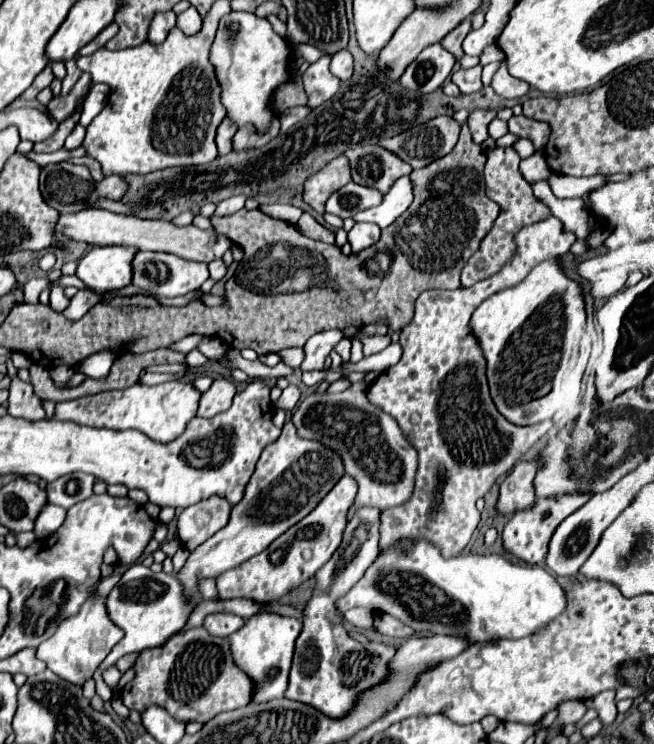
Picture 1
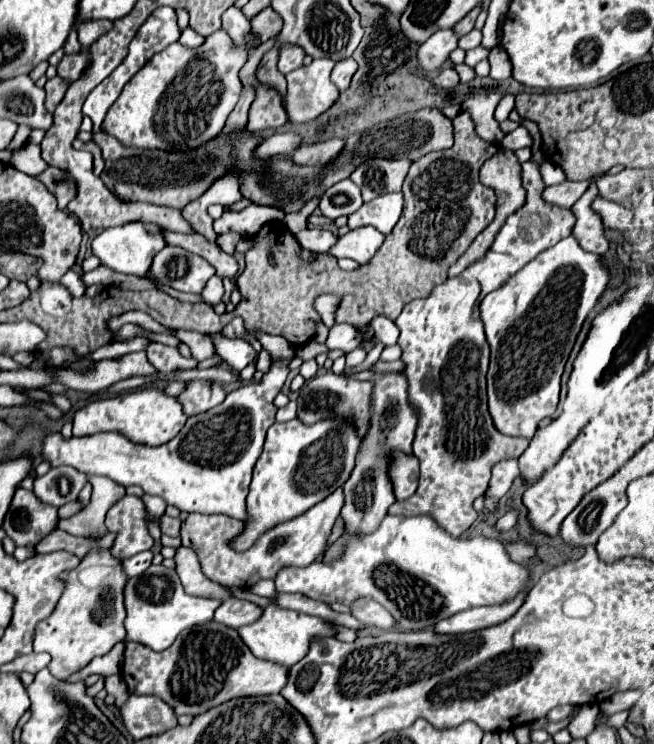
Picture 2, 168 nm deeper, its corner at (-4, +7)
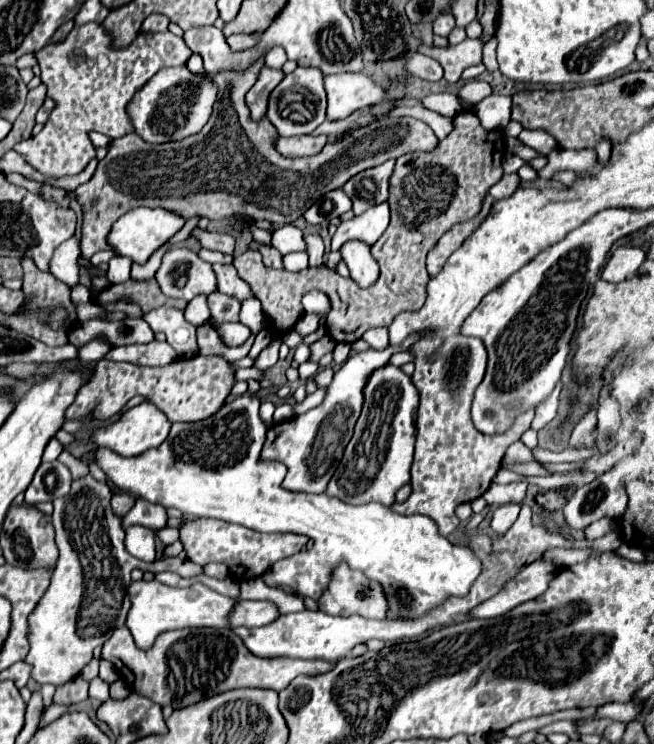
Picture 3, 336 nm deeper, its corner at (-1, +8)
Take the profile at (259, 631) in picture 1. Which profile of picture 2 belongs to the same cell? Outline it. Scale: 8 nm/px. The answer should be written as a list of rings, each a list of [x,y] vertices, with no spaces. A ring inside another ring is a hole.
[[[260,580],[250,588],[250,591],[254,594],[256,592],[258,596],[268,596],[270,598],[270,604],[264,608],[264,616],[260,620],[256,620],[254,624],[248,624],[248,626],[238,630],[242,640],[244,640],[244,644],[258,658],[264,658],[264,660],[270,660],[270,662],[276,662],[276,664],[284,664],[284,666],[290,668],[310,650],[312,638],[328,638],[328,636],[336,634],[334,624],[328,622],[328,620],[322,620],[322,618],[316,618],[316,616],[308,616],[308,614],[296,612],[296,610],[280,608],[274,602],[274,596],[276,596],[274,591],[276,591],[276,588],[273,580]]]

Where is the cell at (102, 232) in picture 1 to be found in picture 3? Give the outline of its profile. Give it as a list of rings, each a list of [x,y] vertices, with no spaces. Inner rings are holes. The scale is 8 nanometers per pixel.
[[[215,263],[213,271],[217,275],[217,291],[221,291],[225,295],[231,295],[231,297],[237,297],[239,301],[251,297],[251,289],[239,279],[233,263],[227,263],[227,265]]]

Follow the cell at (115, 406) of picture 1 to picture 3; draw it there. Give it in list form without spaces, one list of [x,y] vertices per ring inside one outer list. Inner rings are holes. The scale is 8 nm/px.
[[[147,401],[147,403],[141,403],[133,409],[127,409],[115,423],[93,429],[91,431],[91,441],[99,447],[109,447],[123,457],[135,457],[135,455],[141,455],[147,449],[159,447],[163,443],[163,439],[167,439],[169,429],[171,429],[171,425],[165,419],[165,413],[157,407],[153,407],[153,403]]]

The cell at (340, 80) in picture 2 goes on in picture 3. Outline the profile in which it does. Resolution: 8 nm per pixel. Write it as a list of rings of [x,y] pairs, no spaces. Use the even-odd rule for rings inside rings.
[[[341,73],[325,77],[327,119],[343,119],[355,109],[379,103],[385,91],[361,73]]]

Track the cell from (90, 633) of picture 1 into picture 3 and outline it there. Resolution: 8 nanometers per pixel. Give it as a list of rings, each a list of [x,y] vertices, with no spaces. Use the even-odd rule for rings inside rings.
[[[91,475],[73,481],[71,485],[71,493],[63,499],[55,499],[55,511],[53,511],[53,527],[55,527],[55,541],[59,547],[59,559],[51,577],[51,585],[45,591],[45,595],[41,597],[39,605],[35,607],[35,611],[29,615],[29,655],[27,655],[27,663],[33,665],[31,677],[45,685],[45,683],[53,683],[53,685],[63,685],[67,681],[71,681],[73,677],[77,677],[81,673],[81,669],[93,659],[93,651],[97,647],[103,647],[105,639],[109,639],[109,635],[113,635],[113,631],[121,625],[125,625],[125,617],[127,617],[127,609],[129,609],[129,597],[127,597],[127,589],[131,583],[131,571],[135,567],[143,569],[143,571],[155,571],[153,563],[143,563],[139,559],[133,559],[133,555],[129,555],[125,551],[123,539],[125,539],[125,531],[121,529],[121,517],[115,517],[111,511],[111,489],[99,481],[95,481]]]

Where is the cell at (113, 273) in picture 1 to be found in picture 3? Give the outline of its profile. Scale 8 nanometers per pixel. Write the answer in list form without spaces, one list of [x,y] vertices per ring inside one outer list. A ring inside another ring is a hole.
[[[137,207],[129,213],[125,213],[123,217],[119,217],[113,227],[111,233],[107,235],[107,243],[111,245],[111,249],[121,255],[131,259],[133,263],[145,265],[149,261],[149,257],[163,245],[167,243],[181,227],[185,225],[185,219],[169,213],[169,211],[161,211],[161,209],[149,209],[149,207]]]

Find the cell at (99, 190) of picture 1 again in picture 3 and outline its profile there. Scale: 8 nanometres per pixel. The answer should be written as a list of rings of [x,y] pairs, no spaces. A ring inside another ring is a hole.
[[[259,59],[255,65],[251,65],[241,73],[227,71],[213,77],[215,83],[219,85],[219,101],[213,107],[213,115],[209,123],[197,135],[191,135],[181,141],[163,143],[163,145],[145,143],[135,133],[123,135],[121,139],[111,141],[107,155],[105,159],[99,161],[93,179],[77,187],[77,199],[85,211],[83,239],[81,239],[83,257],[89,259],[93,253],[101,249],[109,249],[107,233],[111,231],[111,225],[115,223],[115,219],[141,205],[173,209],[173,213],[181,215],[183,219],[201,215],[201,217],[221,221],[221,219],[231,219],[235,215],[249,215],[255,221],[265,219],[275,225],[287,225],[299,219],[321,195],[337,187],[343,187],[343,183],[347,183],[353,175],[369,167],[381,165],[387,159],[399,159],[409,151],[433,151],[439,145],[437,135],[427,123],[415,117],[387,117],[387,119],[369,123],[369,127],[361,127],[353,131],[353,135],[349,135],[349,139],[341,139],[341,143],[327,143],[327,147],[319,155],[305,157],[305,159],[287,159],[277,151],[277,147],[273,147],[273,143],[277,143],[279,139],[273,123],[269,123],[269,119],[253,121],[245,105],[245,93],[257,81],[261,67],[263,67],[263,59]]]

